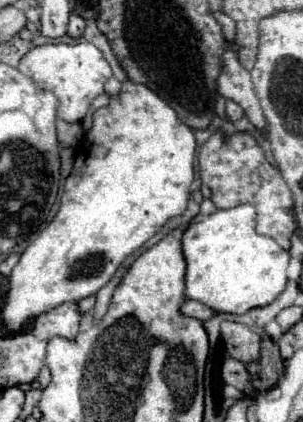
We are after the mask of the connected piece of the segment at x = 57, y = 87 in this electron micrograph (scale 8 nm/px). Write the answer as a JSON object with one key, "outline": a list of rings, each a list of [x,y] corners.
{"outline":[[[89,42],[79,44],[45,44],[33,48],[21,62],[19,70],[33,78],[43,90],[53,92],[59,98],[57,116],[67,122],[81,122],[89,110],[93,98],[103,94],[103,84],[111,78],[111,68],[103,54]]]}

